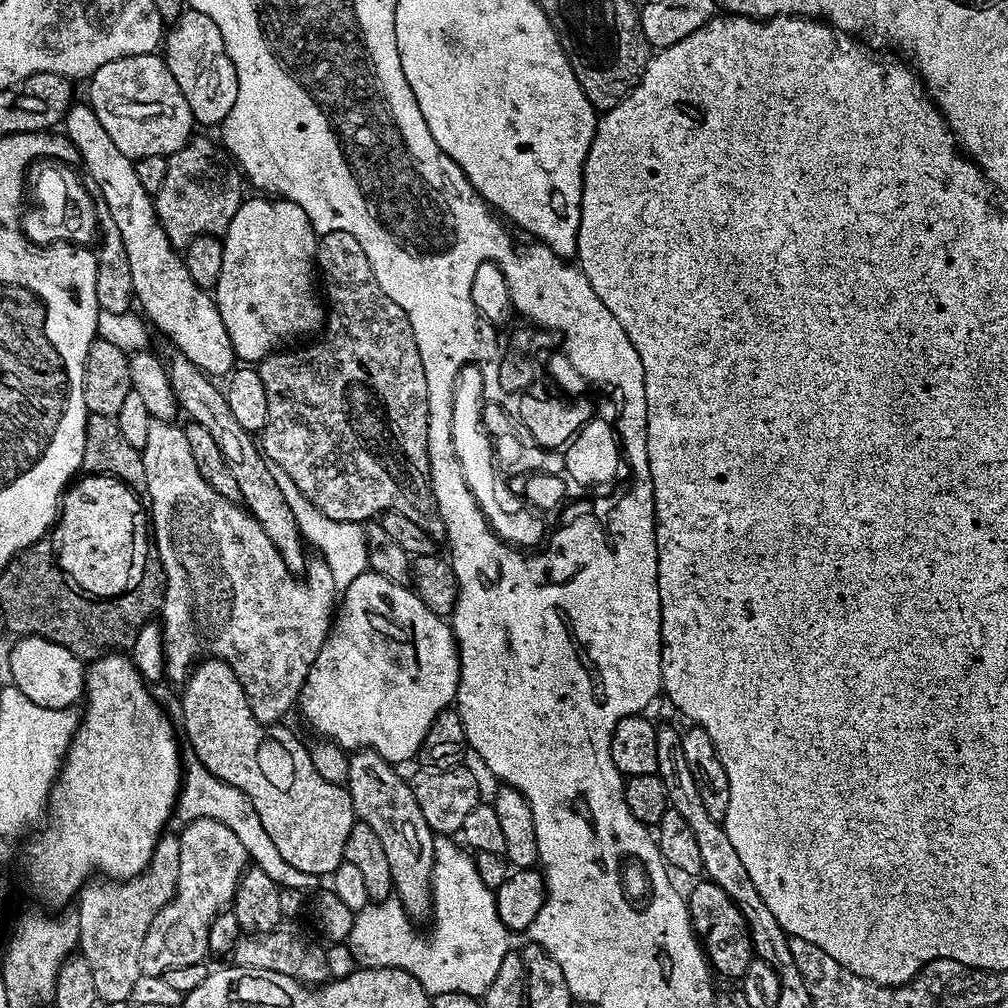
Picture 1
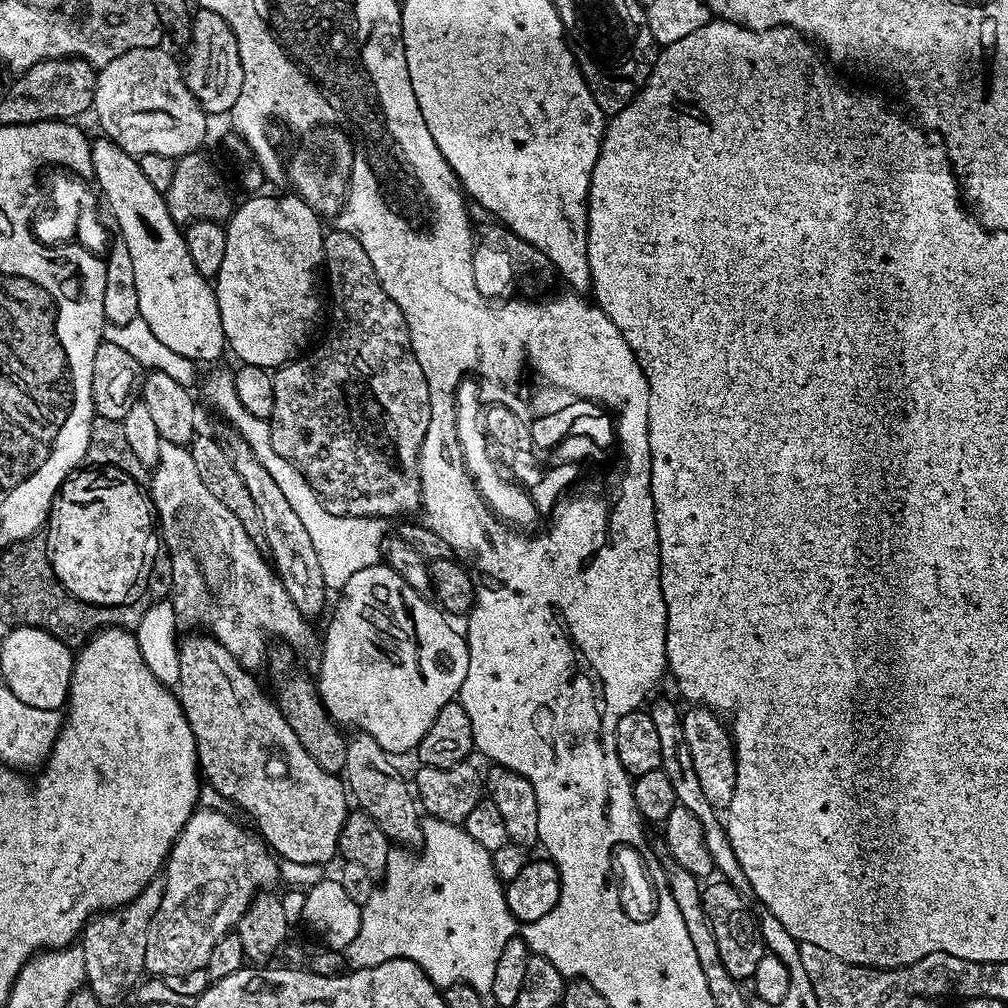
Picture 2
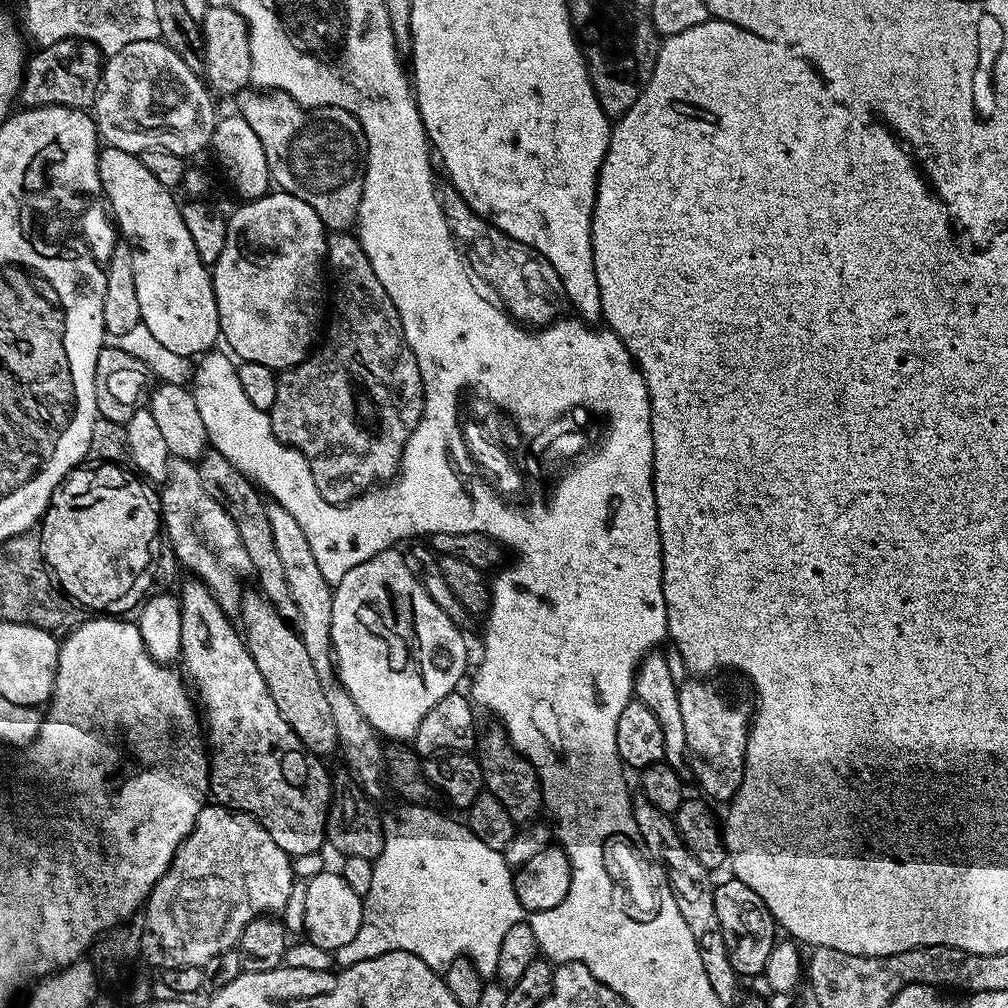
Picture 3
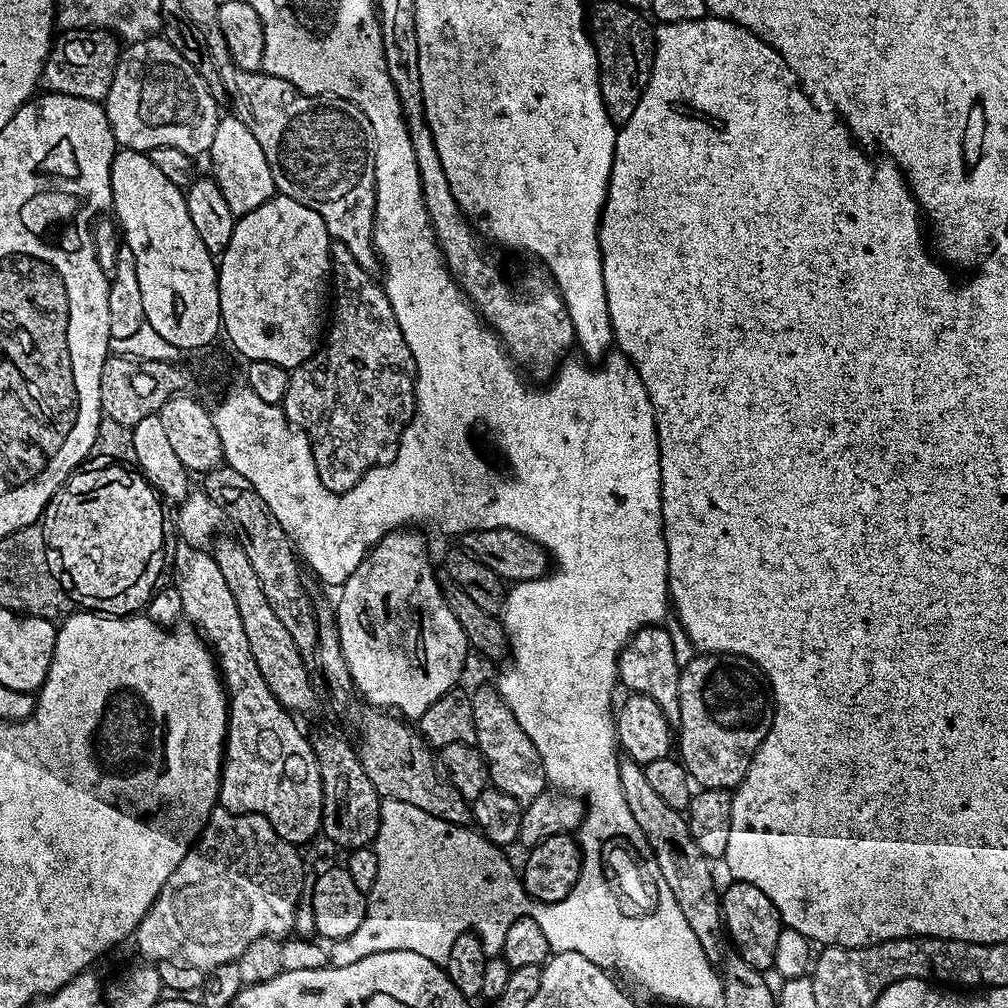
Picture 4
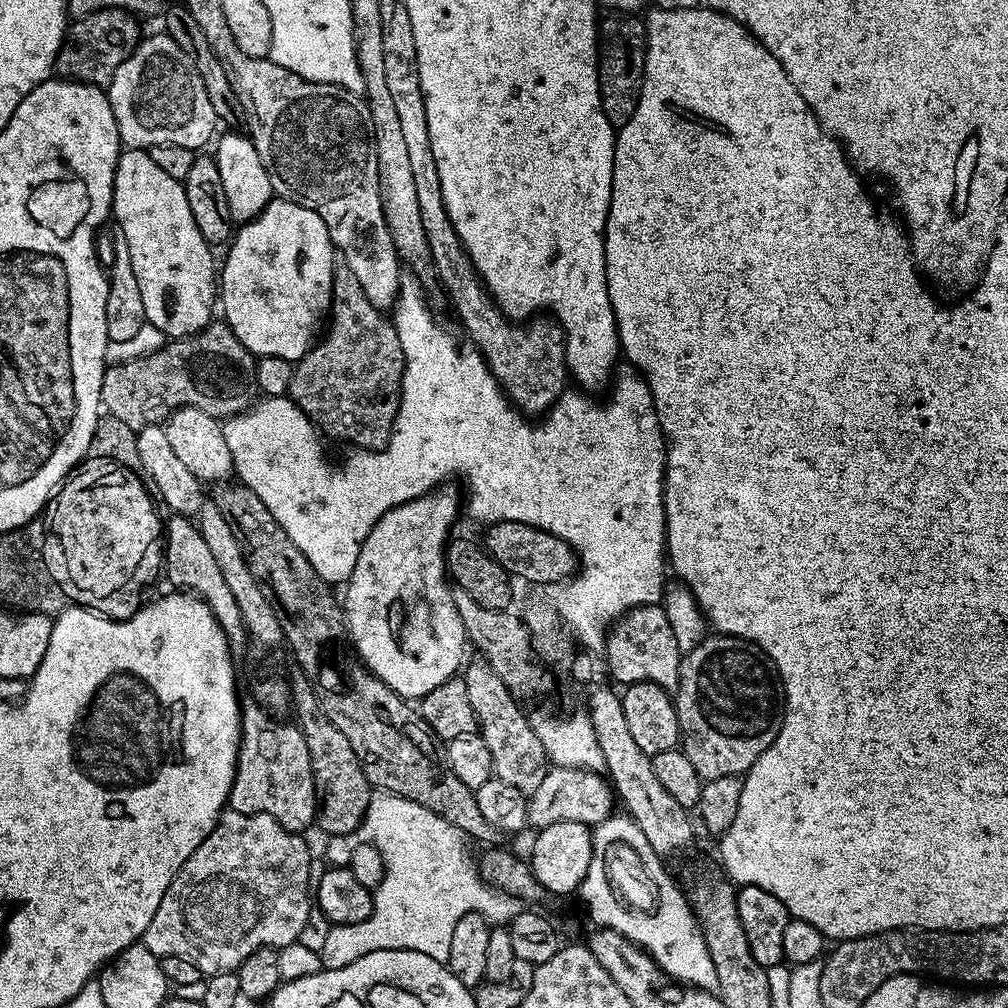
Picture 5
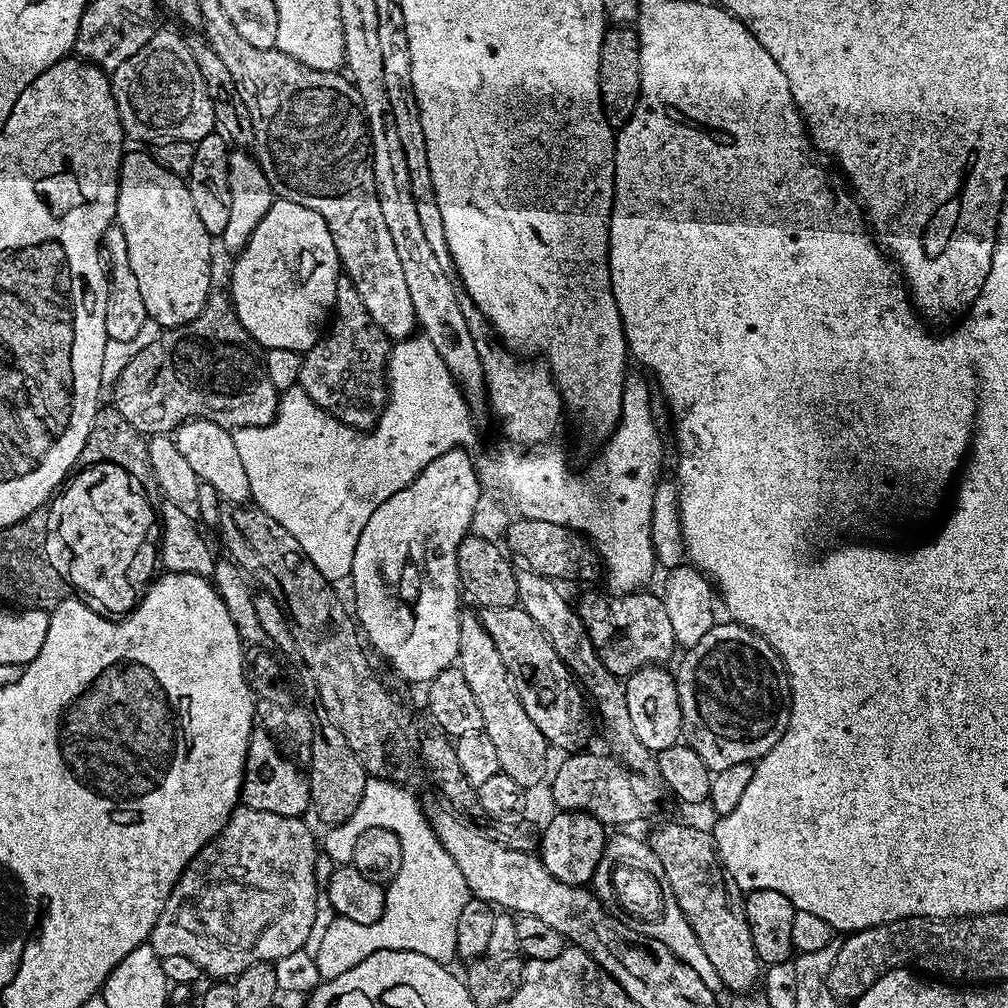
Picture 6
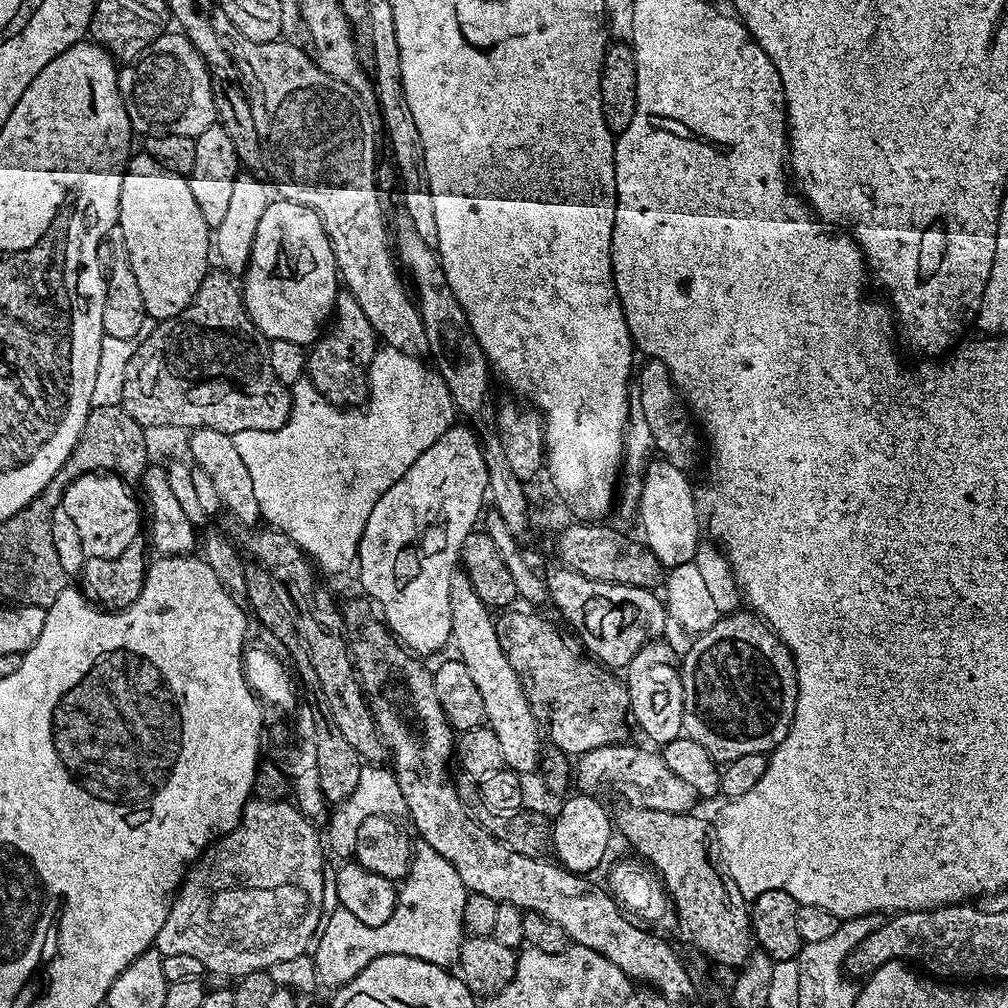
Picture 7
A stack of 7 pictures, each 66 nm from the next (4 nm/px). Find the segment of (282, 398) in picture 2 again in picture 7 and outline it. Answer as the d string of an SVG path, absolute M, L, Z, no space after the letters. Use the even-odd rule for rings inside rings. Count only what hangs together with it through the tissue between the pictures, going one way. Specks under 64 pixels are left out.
M346 290L337 291L334 319L308 352L306 378L314 382L318 394L326 397L331 404L363 405L368 399L370 362L377 351L378 337L374 326L370 326L370 318L362 314L362 306L358 306L358 302Z

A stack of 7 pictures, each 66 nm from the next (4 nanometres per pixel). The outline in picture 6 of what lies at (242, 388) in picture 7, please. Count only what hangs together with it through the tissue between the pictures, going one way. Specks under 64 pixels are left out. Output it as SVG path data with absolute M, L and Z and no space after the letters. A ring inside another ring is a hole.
M219 290L209 295L198 318L177 328L163 329L150 346L138 350L138 354L130 358L126 370L122 370L118 382L112 385L110 395L118 414L142 434L168 434L184 421L194 419L206 419L229 430L261 428L274 419L280 405L280 393L266 374L261 349L246 326L238 322L231 299Z

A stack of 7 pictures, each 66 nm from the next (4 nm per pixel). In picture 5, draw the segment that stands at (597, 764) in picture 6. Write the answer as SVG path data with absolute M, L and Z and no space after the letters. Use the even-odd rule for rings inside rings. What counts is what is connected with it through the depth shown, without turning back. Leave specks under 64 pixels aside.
M553 765L549 767L546 777L542 778L541 785L529 795L528 822L536 830L562 821L597 826L609 816L612 800L614 804L613 789L601 773L593 769Z

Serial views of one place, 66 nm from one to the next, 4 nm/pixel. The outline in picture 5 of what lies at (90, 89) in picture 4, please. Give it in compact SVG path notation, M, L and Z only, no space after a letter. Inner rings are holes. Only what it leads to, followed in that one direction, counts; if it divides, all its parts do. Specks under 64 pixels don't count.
M103 8L88 16L73 19L64 34L64 45L56 56L55 71L61 77L80 81L81 84L107 86L114 70L126 62L142 39L141 21L123 8Z

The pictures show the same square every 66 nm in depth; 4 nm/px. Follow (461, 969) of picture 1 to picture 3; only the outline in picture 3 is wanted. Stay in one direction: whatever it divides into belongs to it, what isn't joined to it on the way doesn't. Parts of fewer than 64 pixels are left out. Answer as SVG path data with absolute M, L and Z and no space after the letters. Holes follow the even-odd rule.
M408 806L404 813L397 818L393 824L389 823L384 829L384 845L382 846L382 854L373 863L374 878L370 882L370 890L363 896L364 913L362 914L362 926L358 930L358 934L354 934L354 942L346 942L346 946L342 946L335 952L335 963L340 968L349 968L358 962L366 962L370 958L378 958L378 954L386 954L387 952L409 952L418 958L422 958L422 962L426 962L426 966L437 970L447 970L460 956L469 957L472 965L478 970L478 974L485 978L495 977L496 967L498 966L498 950L502 950L502 938L506 938L506 934L510 930L510 926L521 923L525 919L526 913L522 902L518 902L518 894L514 890L514 868L507 864L503 852L493 850L492 847L486 846L486 842L478 839L478 834L474 834L468 829L467 823L451 820L448 816L443 816L440 812L435 812L432 808L424 808L428 806Z

